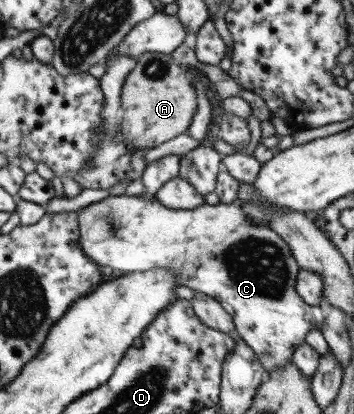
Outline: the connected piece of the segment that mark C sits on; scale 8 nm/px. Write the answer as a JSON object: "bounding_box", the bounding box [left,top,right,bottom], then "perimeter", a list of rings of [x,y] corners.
{"bounding_box":[78,195,324,372],"perimeter":[[[141,195],[128,196],[108,196],[100,201],[94,202],[84,209],[78,211],[78,231],[79,231],[79,243],[82,251],[98,266],[111,267],[113,270],[120,270],[123,274],[135,273],[136,271],[146,272],[148,269],[167,269],[167,271],[173,271],[175,273],[174,278],[178,285],[184,287],[190,287],[198,292],[205,293],[207,296],[216,298],[220,305],[232,316],[235,325],[235,333],[237,336],[246,341],[246,345],[252,348],[252,351],[256,353],[258,361],[262,363],[262,367],[268,372],[274,371],[274,369],[282,369],[290,363],[293,358],[293,353],[298,345],[302,345],[305,342],[305,337],[308,335],[308,331],[312,329],[322,329],[324,325],[324,311],[322,307],[311,306],[296,293],[296,280],[299,273],[299,266],[296,264],[296,259],[288,247],[288,243],[280,237],[272,228],[266,225],[256,225],[252,223],[246,213],[242,211],[242,207],[238,203],[219,203],[216,205],[210,205],[204,203],[200,207],[194,207],[194,209],[168,209],[164,207],[156,199],[148,199],[148,197],[141,197]]]}

